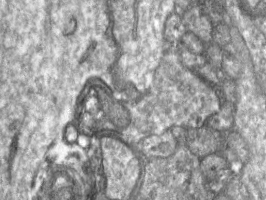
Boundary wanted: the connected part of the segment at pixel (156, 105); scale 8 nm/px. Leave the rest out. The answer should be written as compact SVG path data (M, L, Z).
M168 46L161 62L155 70L149 90L132 100L116 101L113 92L108 90L106 83L100 79L91 79L84 86L78 102L78 109L73 111L73 118L88 115L88 122L97 119L96 133L101 130L113 130L121 134L128 144L138 143L151 135L160 135L173 126L186 129L199 128L206 125L207 119L217 113L223 103L223 97L206 84L195 71L186 68L175 46Z

